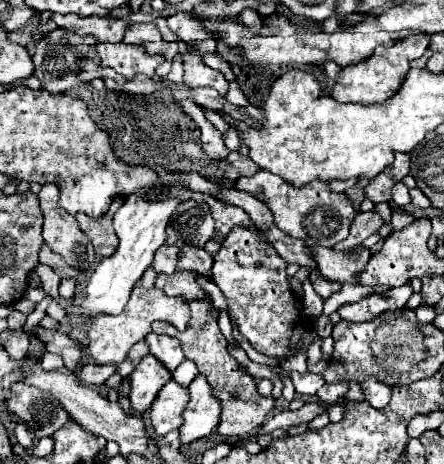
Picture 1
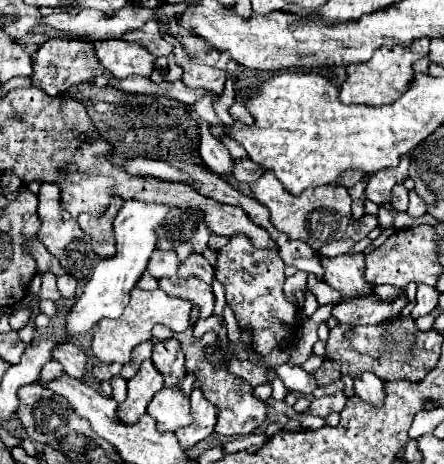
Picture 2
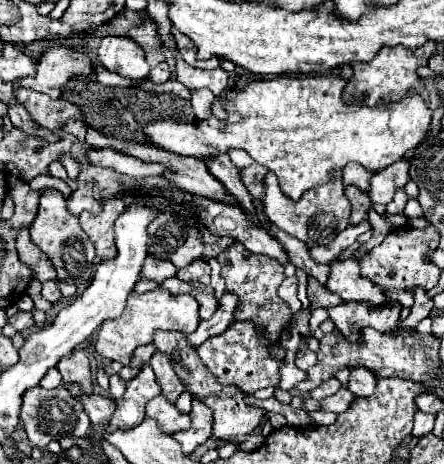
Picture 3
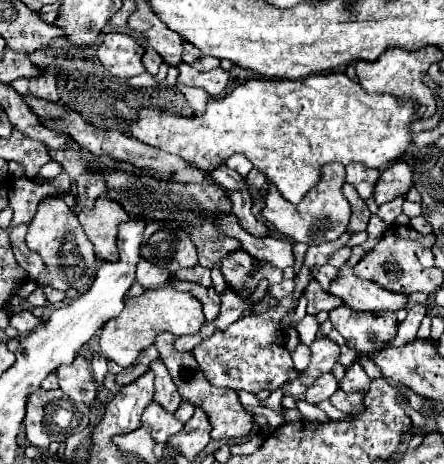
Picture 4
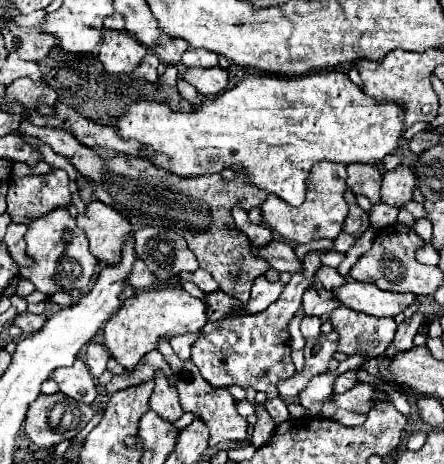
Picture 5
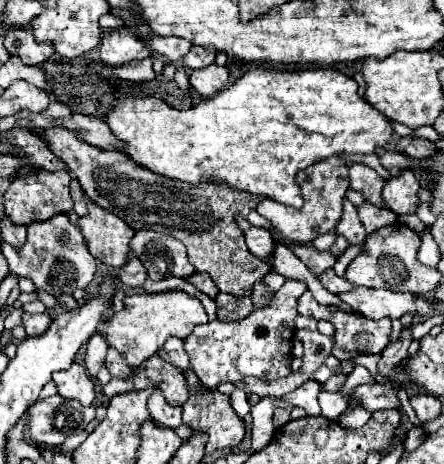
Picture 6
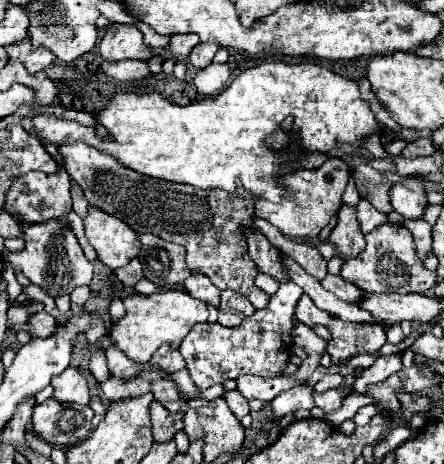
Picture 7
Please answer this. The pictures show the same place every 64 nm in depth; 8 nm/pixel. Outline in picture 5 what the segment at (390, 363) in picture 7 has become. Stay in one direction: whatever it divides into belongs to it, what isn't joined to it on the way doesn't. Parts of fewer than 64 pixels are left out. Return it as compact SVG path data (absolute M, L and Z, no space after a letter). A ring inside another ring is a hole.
M420 310L414 312L410 318L406 318L406 320L398 326L398 332L396 332L392 344L388 346L388 350L384 352L384 356L394 356L394 354L400 352L400 350L410 350L410 348L412 348L412 340L414 340L414 336L416 336L422 320L424 320L424 314L422 314Z

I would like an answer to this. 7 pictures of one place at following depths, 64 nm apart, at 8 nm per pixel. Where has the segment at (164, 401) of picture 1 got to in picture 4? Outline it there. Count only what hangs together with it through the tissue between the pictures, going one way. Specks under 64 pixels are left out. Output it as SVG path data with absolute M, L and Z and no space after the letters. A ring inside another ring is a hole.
M156 402L148 404L148 408L144 410L142 424L148 424L152 428L152 438L158 444L164 444L172 434L184 428L184 422L178 420L174 412L164 412L164 408L160 408L160 404Z

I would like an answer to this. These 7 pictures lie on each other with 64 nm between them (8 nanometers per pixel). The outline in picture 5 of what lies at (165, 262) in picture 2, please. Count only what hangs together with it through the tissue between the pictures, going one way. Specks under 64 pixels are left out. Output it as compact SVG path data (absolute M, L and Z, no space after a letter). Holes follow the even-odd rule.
M138 258L138 260L134 262L134 268L132 268L130 276L128 276L128 284L136 286L136 288L140 288L140 290L146 290L146 288L156 286L156 282L158 282L156 274L152 274L152 272L148 270L148 266Z

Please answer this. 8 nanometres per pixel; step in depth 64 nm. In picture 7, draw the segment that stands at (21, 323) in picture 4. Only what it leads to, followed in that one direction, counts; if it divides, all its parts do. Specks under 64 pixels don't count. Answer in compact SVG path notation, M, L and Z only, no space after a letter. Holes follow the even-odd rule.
M42 310L28 318L28 326L30 326L32 338L46 338L56 330L56 320L54 320L54 316L50 316L48 312Z

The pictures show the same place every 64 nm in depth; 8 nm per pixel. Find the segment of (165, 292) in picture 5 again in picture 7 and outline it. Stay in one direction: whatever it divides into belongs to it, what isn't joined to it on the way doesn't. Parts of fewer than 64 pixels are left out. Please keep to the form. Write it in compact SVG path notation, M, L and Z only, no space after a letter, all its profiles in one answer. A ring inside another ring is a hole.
M164 290L152 296L132 294L124 298L124 306L126 306L126 316L112 324L110 340L118 350L122 350L130 360L138 364L148 362L164 342L178 348L180 340L184 340L184 336L192 330L194 324L208 320L206 304L188 296L188 292L180 290Z

